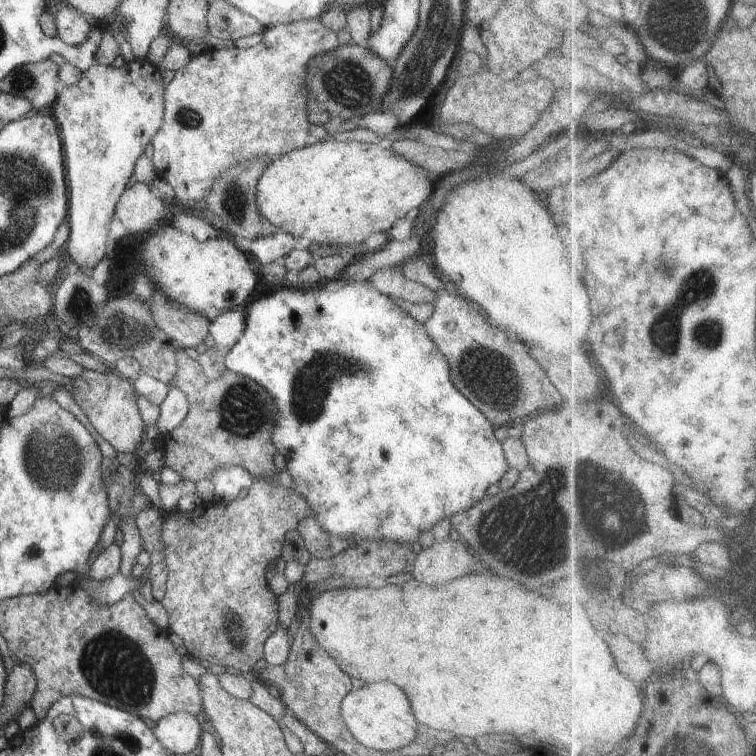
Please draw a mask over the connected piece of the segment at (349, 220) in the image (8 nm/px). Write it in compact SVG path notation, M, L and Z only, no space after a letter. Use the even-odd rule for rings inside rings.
M334 138L299 149L275 158L258 179L256 208L278 232L312 240L313 244L329 246L358 246L374 232L386 232L396 220L413 216L424 200L429 200L438 189L432 178L420 176L420 168L396 154L388 142L381 145L359 141L341 142Z

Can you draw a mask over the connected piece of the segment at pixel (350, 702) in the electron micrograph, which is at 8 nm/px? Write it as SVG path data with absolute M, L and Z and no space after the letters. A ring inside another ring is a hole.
M376 682L354 688L344 696L340 712L352 736L370 750L396 752L417 738L420 723L414 716L408 697L390 682Z

